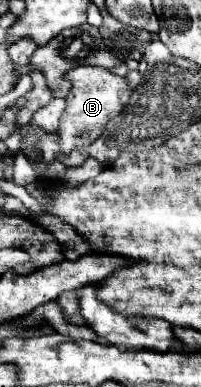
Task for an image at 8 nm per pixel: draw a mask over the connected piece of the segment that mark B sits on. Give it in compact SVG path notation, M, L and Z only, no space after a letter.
M79 65L79 67L73 67L65 77L71 79L71 83L73 83L73 87L67 95L67 109L65 109L65 113L61 117L61 125L59 125L61 151L67 155L75 147L93 143L103 133L103 127L127 107L127 101L131 99L133 89L129 87L127 77L115 75L105 67Z

